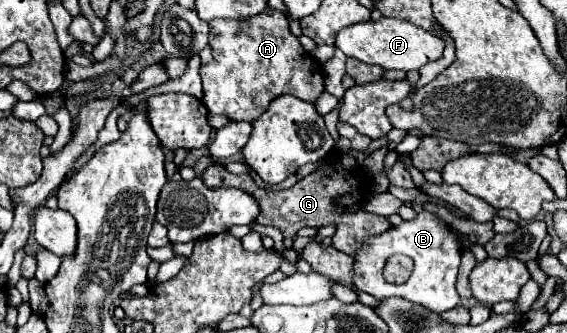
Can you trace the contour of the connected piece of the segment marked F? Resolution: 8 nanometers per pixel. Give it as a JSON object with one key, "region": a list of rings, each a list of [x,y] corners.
{"region":[[[383,17],[379,21],[355,23],[351,27],[345,27],[337,33],[335,45],[347,57],[355,57],[361,63],[379,65],[383,69],[403,69],[403,71],[415,71],[415,69],[421,69],[425,63],[437,61],[445,49],[443,39],[431,35],[429,31],[425,31],[409,21],[391,19],[391,17]]]}

